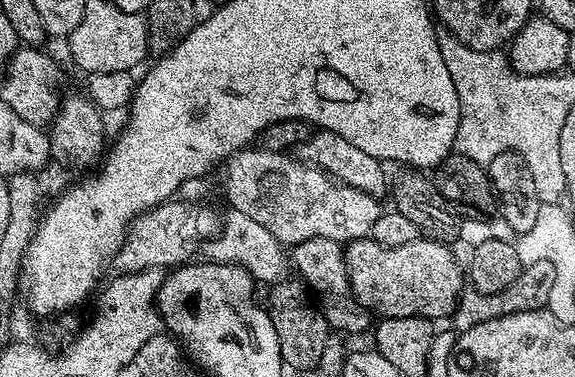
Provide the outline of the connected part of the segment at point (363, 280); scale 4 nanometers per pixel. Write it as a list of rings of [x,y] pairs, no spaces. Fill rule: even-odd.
[[[370,238],[352,240],[345,248],[351,295],[379,318],[424,316],[432,322],[446,316],[448,319],[465,287],[464,265],[459,265],[451,248],[450,243],[426,238],[405,242],[405,246],[381,246]]]

